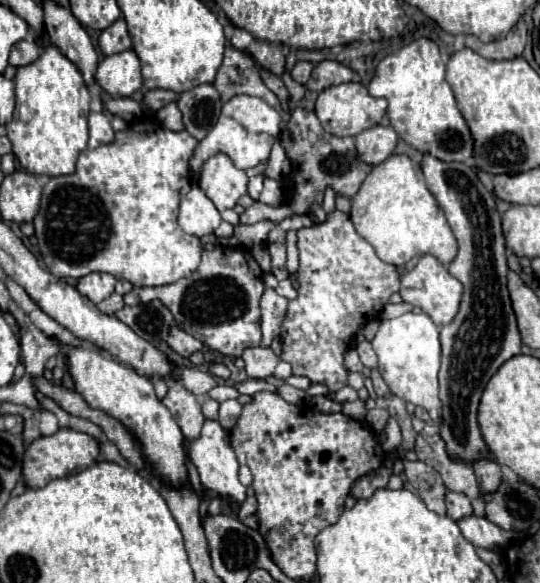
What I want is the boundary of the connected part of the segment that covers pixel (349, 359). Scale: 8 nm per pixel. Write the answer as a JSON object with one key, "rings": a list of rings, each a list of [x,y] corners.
{"rings":[[[350,347],[350,349],[346,351],[346,355],[344,355],[344,365],[346,365],[348,371],[362,371],[362,369],[364,369],[364,367],[362,367],[362,361],[358,359],[358,353],[354,351],[354,347]]]}

